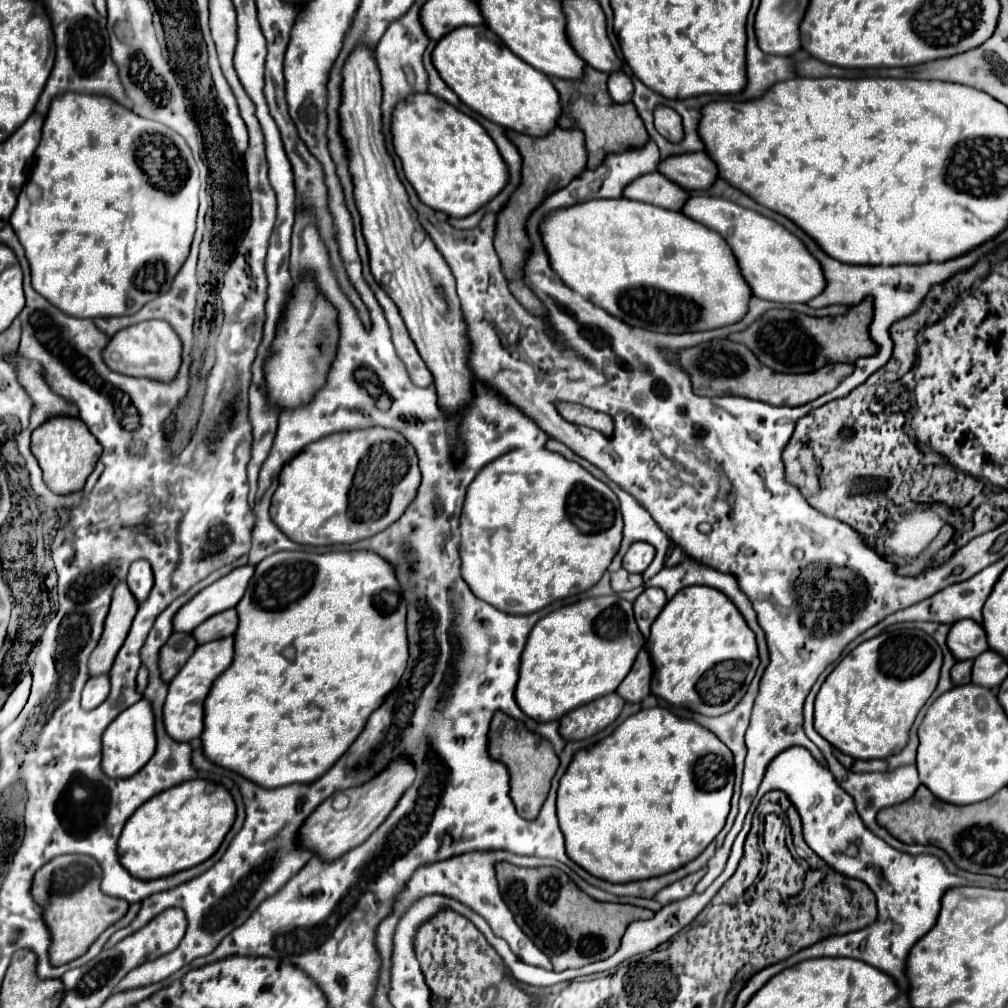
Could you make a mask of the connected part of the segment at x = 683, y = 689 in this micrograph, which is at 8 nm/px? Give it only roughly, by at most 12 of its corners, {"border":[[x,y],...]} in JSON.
{"border":[[713,587],[667,601],[645,647],[651,693],[731,711],[755,633]]}

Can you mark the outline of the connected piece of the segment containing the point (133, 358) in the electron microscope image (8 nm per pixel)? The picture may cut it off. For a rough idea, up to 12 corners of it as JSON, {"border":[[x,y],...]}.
{"border":[[165,321],[117,331],[101,353],[117,373],[171,381],[181,339]]}

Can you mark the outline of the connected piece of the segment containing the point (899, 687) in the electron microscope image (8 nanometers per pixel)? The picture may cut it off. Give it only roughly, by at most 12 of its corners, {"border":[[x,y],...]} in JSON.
{"border":[[937,641],[857,645],[815,699],[815,729],[887,759],[937,687]]}

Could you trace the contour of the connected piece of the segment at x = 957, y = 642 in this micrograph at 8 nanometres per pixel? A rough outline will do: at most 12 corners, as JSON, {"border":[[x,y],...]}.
{"border":[[973,619],[951,627],[947,647],[957,661],[989,649],[983,627]]}

